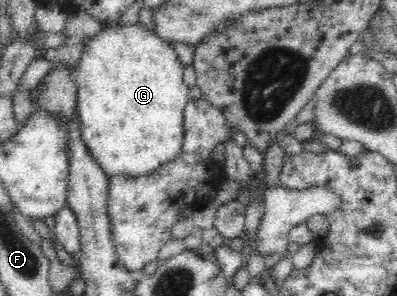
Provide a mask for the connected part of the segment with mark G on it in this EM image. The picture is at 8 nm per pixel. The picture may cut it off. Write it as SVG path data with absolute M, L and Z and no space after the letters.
M117 21L103 25L104 27L93 38L90 38L90 41L84 46L81 58L73 70L74 81L77 85L77 114L81 121L81 137L83 137L85 145L87 145L89 153L95 157L97 164L101 165L103 173L107 175L107 180L119 173L125 175L125 177L152 173L160 166L166 165L168 162L173 161L174 158L177 158L184 142L184 108L190 99L189 95L187 95L190 88L184 84L184 64L179 61L173 44L159 38L154 31L147 29L139 21L125 26L120 26Z

